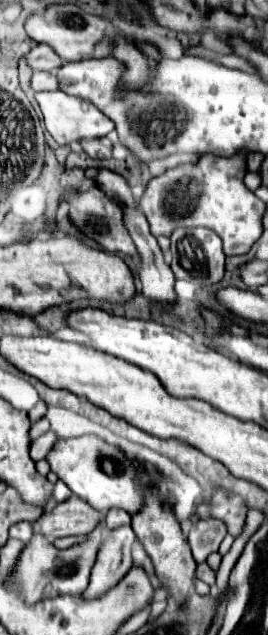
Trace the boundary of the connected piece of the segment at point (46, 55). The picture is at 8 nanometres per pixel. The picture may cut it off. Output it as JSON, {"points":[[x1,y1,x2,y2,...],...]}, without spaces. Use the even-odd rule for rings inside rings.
{"points":[[36,45,26,55,26,61,34,71,56,71,54,65,58,63,58,55,48,45]]}

